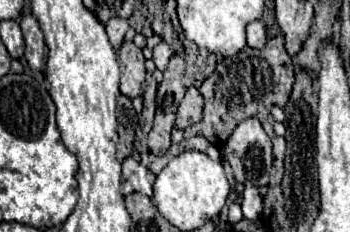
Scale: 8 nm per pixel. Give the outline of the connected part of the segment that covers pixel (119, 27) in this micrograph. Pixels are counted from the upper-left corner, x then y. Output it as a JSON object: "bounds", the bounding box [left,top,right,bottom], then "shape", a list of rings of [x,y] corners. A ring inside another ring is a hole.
{"bounds":[106,18,130,50],"shape":[[[110,18],[110,20],[108,20],[106,32],[108,32],[108,38],[110,38],[110,42],[114,44],[116,50],[120,48],[120,44],[122,44],[124,34],[126,34],[128,28],[130,28],[130,26],[128,26],[128,20],[126,20],[126,18]]]}

